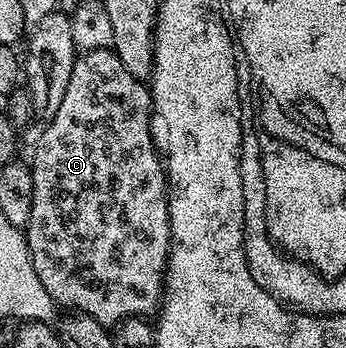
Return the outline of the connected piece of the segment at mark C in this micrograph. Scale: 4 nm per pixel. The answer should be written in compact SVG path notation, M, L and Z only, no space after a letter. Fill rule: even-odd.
M97 48L91 52L82 52L72 66L72 78L68 82L68 90L64 90L64 102L60 102L60 110L56 110L54 117L43 127L46 129L38 136L34 160L29 161L32 170L32 214L28 214L24 235L36 278L44 282L44 290L48 290L55 305L63 304L66 310L91 316L96 322L107 326L117 326L131 318L153 317L162 302L162 290L167 277L166 266L170 262L170 201L164 160L154 144L151 123L150 89L143 81L132 78L128 70L124 70L124 62L120 62L114 49Z

